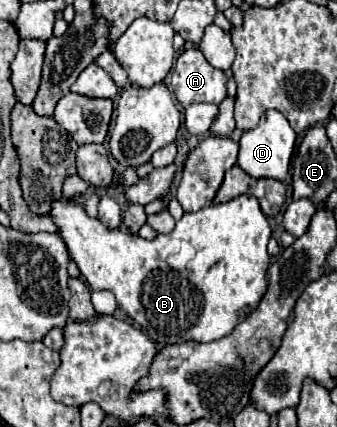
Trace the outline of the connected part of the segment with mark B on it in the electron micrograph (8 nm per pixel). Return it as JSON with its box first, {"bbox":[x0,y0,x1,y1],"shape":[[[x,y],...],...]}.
{"bbox":[50,194,272,350],"shape":[[[252,194],[184,214],[172,232],[158,234],[154,240],[144,240],[138,234],[122,232],[118,228],[112,230],[100,224],[100,220],[88,218],[84,206],[80,206],[76,200],[54,202],[50,216],[60,226],[60,236],[68,246],[70,258],[74,258],[78,264],[78,270],[88,286],[92,290],[112,292],[118,308],[148,334],[158,350],[170,344],[184,344],[188,340],[212,342],[228,336],[236,324],[256,308],[266,292],[266,270],[270,266],[266,244],[272,230]]]}

